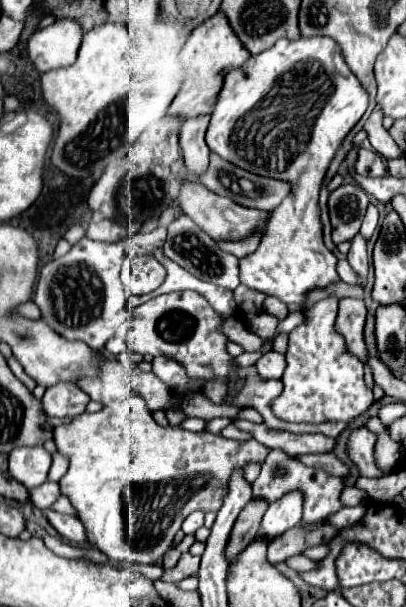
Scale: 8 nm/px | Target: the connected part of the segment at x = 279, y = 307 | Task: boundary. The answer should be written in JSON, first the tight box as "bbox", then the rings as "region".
{"bbox":[263,296,287,320],"region":[[[267,296],[263,306],[265,306],[265,310],[267,310],[269,314],[277,316],[279,320],[283,320],[283,318],[287,316],[287,306],[285,306],[285,302],[281,302],[281,300],[275,298],[275,296]]]}

